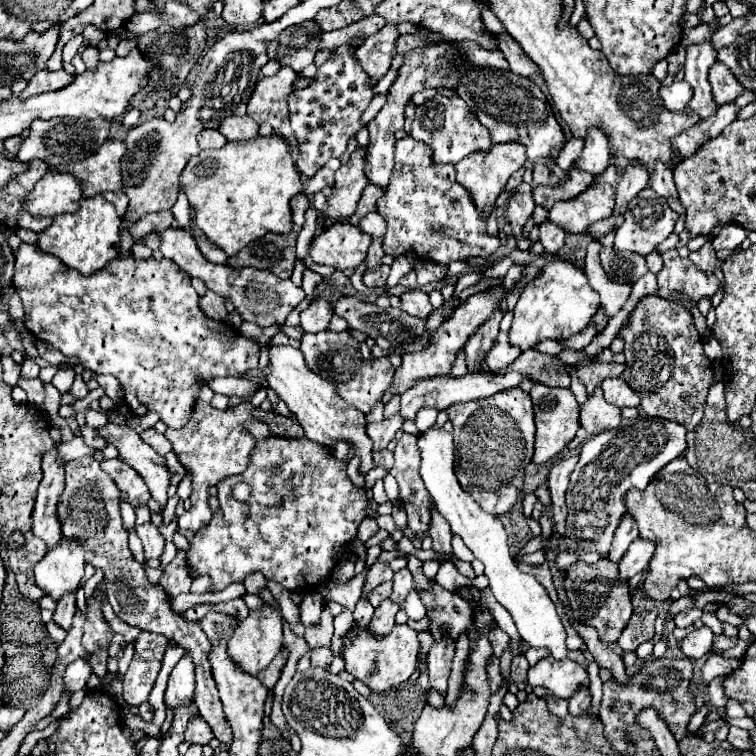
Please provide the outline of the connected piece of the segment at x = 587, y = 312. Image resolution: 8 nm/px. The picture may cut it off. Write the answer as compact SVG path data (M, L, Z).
M548 262L542 272L524 288L510 326L510 342L520 350L528 350L540 340L564 340L582 332L590 318L598 312L598 294L588 284L586 274L572 262Z

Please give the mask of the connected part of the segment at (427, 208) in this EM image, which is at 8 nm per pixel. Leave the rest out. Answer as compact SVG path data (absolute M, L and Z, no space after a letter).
M406 136L396 142L396 164L390 186L384 190L384 196L378 200L378 214L386 220L384 234L384 252L392 256L400 256L404 252L416 252L420 258L434 260L438 264L450 264L454 260L464 260L472 256L488 258L500 246L498 238L490 238L486 232L488 214L480 212L476 204L472 204L472 196L468 190L456 182L456 170L452 164L432 164L432 148L428 144Z

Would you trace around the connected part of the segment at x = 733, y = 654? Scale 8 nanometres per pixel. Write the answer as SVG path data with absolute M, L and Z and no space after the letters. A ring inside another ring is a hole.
M738 639L738 643L735 647L723 651L719 654L726 658L741 658L751 642L751 640Z

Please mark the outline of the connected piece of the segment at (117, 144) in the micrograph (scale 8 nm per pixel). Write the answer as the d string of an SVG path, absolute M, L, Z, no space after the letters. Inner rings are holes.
M108 140L108 144L100 146L96 156L90 156L84 162L62 166L66 172L72 172L80 178L84 196L96 196L104 192L122 190L122 174L120 174L120 158L126 154L126 144L120 140Z

